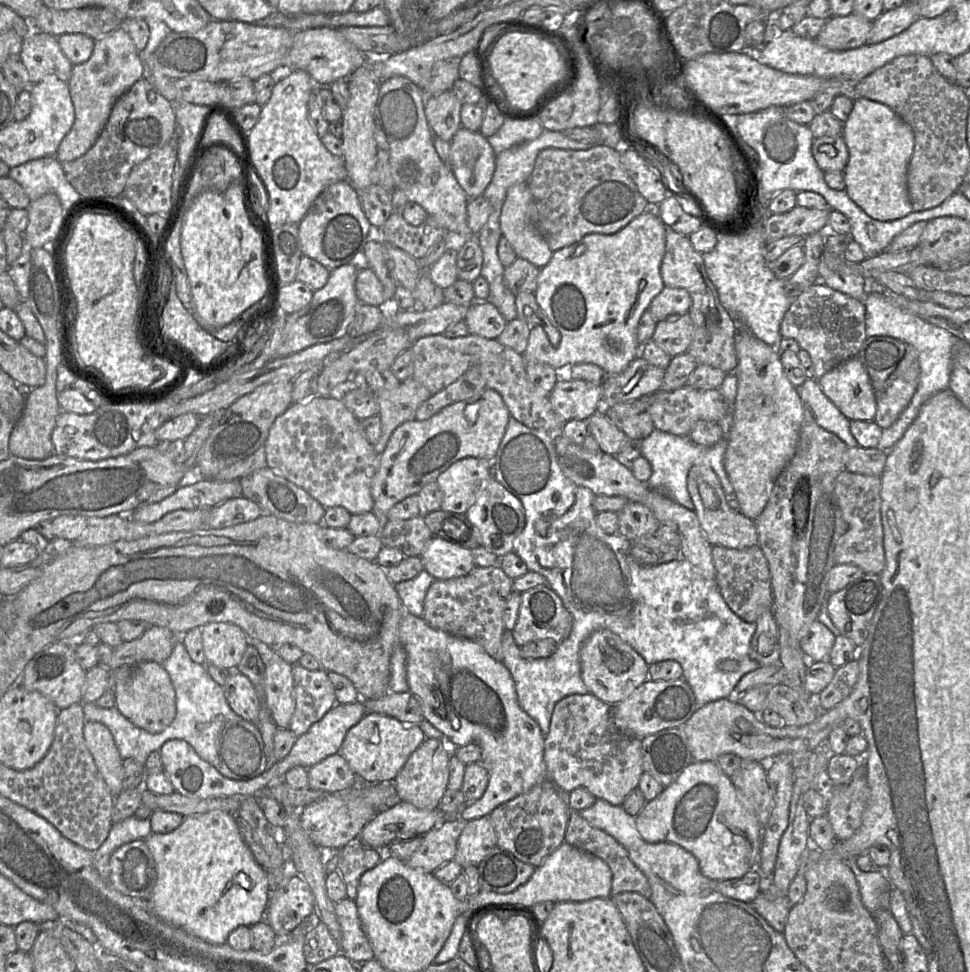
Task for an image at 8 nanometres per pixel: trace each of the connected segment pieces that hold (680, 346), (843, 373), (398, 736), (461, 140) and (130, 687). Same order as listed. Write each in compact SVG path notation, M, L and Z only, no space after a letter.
M689 313L657 323L652 340L672 358L688 351L694 333Z
M857 358L836 366L817 379L829 400L850 421L873 421L877 402L863 364Z
M367 713L348 730L339 753L357 776L359 783L393 782L410 755L426 739L418 725L406 725L387 715Z
M461 127L450 147L451 169L469 199L483 196L493 178L496 157L493 148L480 131Z
M148 661L123 665L110 670L110 688L115 695L115 707L135 726L158 733L171 724L176 715L176 695L171 679L162 664Z

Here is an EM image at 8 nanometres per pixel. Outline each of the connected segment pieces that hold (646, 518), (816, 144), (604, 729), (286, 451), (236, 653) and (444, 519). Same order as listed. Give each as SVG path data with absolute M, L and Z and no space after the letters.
M629 501L618 514L617 534L628 540L654 535L660 523L644 505Z
M842 135L814 138L812 154L823 172L843 172L849 159L848 147Z
M591 693L572 694L554 707L544 740L547 778L565 795L583 788L597 799L621 806L643 774L641 739L621 733L613 723L613 706Z
M315 395L304 402L292 403L283 414L275 419L264 443L264 447L266 451L267 466L278 475L304 489L311 497L317 500L325 508L341 506L351 513L351 515L373 511L374 502L371 496L371 482L378 471L380 465L380 455L375 451L374 445L369 443L365 437L361 427L361 420L356 418L356 416L346 407L341 397L322 397Z
M207 623L201 632L206 664L221 668L236 668L251 643L246 633L231 623Z
M437 510L424 513L424 521L433 537L469 550L481 546L480 534L465 513Z

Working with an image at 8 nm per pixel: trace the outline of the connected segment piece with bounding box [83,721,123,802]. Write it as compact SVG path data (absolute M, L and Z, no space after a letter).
M85 721L83 738L114 802L123 790L123 759L119 755L114 738L104 724L94 721Z

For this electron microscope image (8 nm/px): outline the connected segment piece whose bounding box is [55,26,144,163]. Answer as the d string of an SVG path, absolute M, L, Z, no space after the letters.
M124 26L94 40L91 57L84 63L73 65L68 81L75 121L71 130L61 141L55 155L61 163L76 160L92 148L106 126L115 102L144 76L140 53Z

